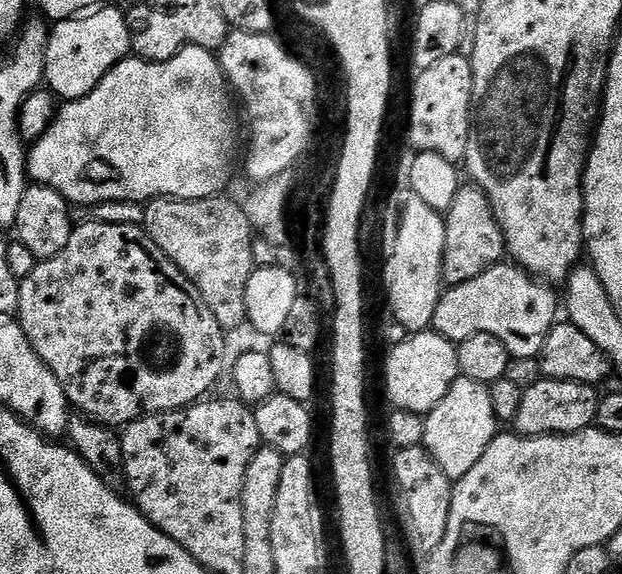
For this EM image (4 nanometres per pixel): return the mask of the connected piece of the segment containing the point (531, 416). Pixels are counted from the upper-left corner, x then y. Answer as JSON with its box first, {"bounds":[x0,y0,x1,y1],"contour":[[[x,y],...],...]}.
{"bounds":[513,379,600,437],"contour":[[[539,379],[537,385],[526,388],[521,397],[521,409],[513,424],[514,434],[537,437],[538,435],[572,435],[588,430],[597,417],[600,392],[592,384],[577,381]]]}

